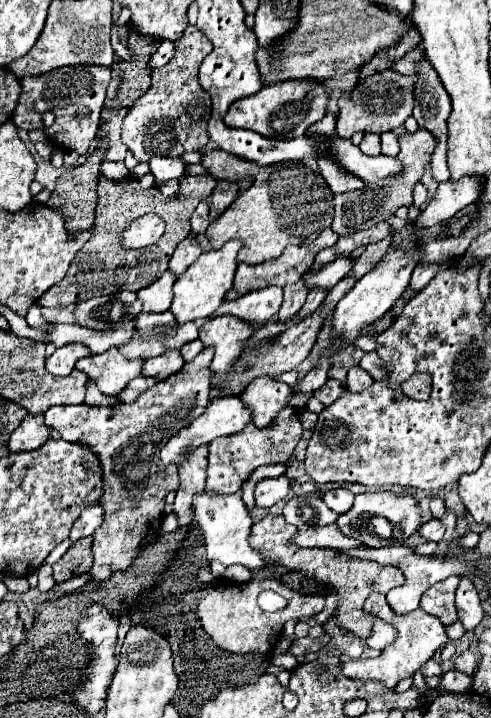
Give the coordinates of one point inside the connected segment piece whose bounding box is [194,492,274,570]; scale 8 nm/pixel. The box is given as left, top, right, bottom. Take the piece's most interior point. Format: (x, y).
(225, 521)

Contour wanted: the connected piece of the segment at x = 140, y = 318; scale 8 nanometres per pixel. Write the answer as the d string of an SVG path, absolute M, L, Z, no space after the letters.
M142 312L134 318L134 338L120 348L124 358L152 358L164 354L168 348L182 348L186 342L198 338L198 326L194 322L176 324L172 312L148 314Z

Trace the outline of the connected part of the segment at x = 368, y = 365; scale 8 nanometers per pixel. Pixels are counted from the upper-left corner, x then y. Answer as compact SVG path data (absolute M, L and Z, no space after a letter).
M368 352L362 362L360 362L360 368L364 368L374 380L386 380L388 378L388 370L384 366L384 362L380 360L380 356L376 352Z

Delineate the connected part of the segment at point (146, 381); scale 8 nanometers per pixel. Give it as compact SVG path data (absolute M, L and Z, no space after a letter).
M136 376L132 378L126 388L118 394L118 400L120 402L134 402L142 392L146 392L148 388L152 388L156 384L154 378L146 378L146 376Z

